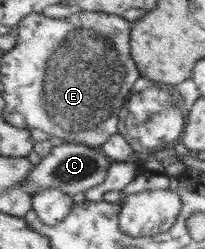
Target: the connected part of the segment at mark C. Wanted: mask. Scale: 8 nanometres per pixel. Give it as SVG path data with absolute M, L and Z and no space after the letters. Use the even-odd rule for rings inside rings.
M63 143L59 147L52 147L51 152L42 157L41 162L34 165L26 179L20 181L17 186L31 197L42 189L53 188L60 189L72 197L77 193L85 193L88 189L101 185L111 164L111 159L98 149L81 144Z

